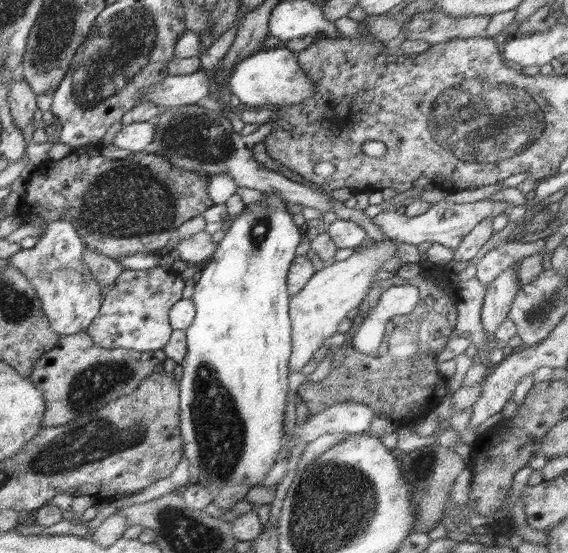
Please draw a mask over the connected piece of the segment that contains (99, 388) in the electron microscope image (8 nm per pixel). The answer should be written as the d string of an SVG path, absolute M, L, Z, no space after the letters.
M86 331L60 337L55 348L34 364L30 376L33 384L45 395L41 427L63 426L81 415L99 410L117 397L131 394L166 359L162 350L137 352L123 348L103 349L92 343Z

